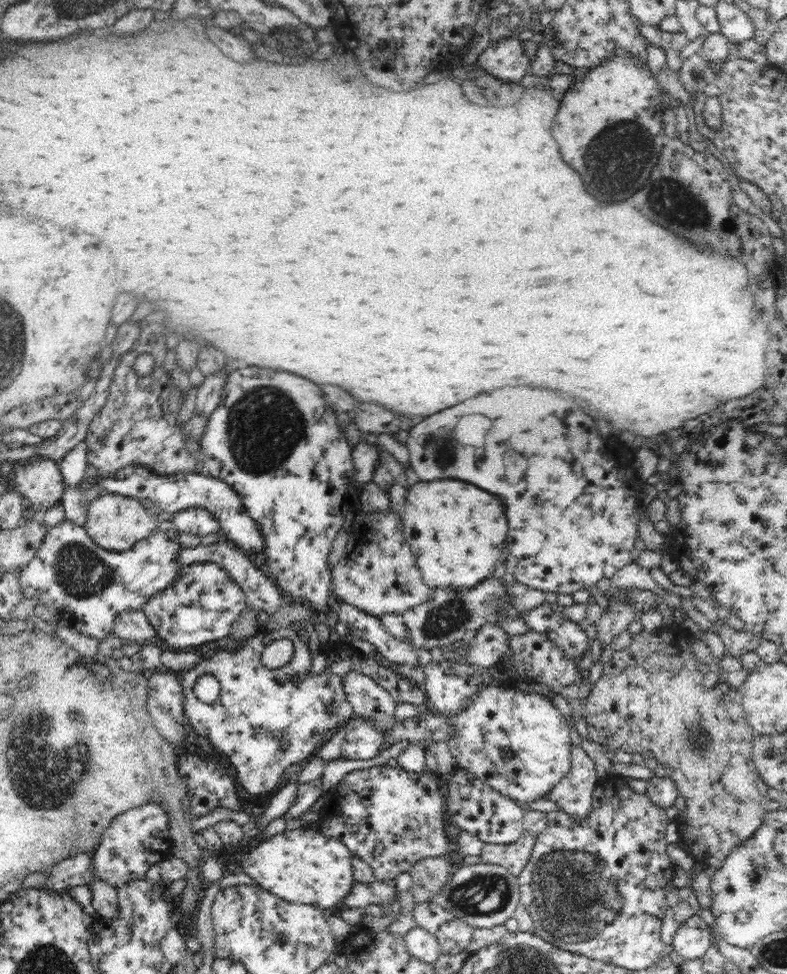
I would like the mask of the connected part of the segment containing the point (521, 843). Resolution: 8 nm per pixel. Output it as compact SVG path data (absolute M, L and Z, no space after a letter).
M524 830L516 842L507 845L483 843L479 854L481 862L502 864L514 876L518 876L530 860L536 839L536 835Z

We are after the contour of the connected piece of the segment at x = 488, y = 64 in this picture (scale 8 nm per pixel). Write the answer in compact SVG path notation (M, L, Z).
M517 36L494 43L476 61L476 66L488 74L510 83L519 83L528 73L530 59L523 51Z

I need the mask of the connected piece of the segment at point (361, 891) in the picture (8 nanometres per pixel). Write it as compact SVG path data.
M393 880L372 881L369 883L355 881L350 892L342 898L347 908L368 907L370 904L391 904L396 898L396 884Z

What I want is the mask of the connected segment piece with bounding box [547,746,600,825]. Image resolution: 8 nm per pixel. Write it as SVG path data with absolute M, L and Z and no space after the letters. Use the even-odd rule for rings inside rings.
M580 746L572 747L571 772L548 794L560 808L579 825L592 810L593 794L600 778L594 769L594 760Z

